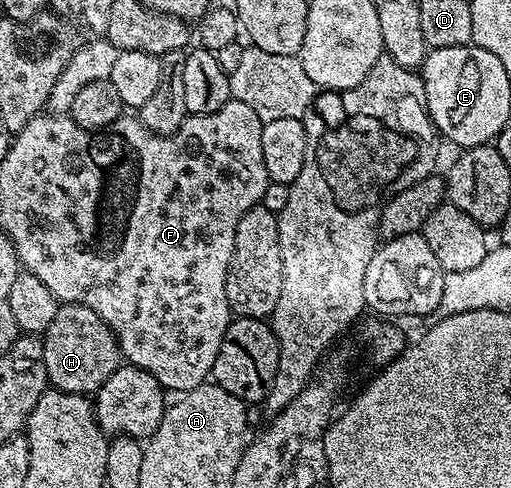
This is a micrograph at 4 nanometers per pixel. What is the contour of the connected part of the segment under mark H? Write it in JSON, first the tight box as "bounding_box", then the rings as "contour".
{"bounding_box":[41,304,121,394],"contour":[[[60,304],[53,323],[41,335],[47,380],[61,393],[94,394],[121,364],[119,338],[87,305]]]}

